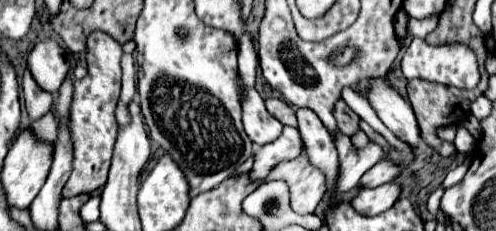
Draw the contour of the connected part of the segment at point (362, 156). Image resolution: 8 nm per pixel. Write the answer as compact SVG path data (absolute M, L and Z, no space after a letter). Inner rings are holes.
M336 131L334 135L334 145L338 149L338 159L340 159L340 179L336 185L338 191L350 191L352 187L356 187L356 181L360 181L360 177L370 167L388 157L386 149L376 141L368 141L364 149L356 149L348 139L348 135L340 131Z

